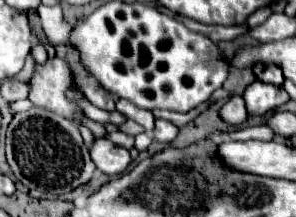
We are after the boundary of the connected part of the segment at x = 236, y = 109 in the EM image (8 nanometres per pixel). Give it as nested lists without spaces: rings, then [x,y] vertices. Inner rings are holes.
[[[233,96],[223,108],[221,108],[221,116],[223,120],[231,122],[231,124],[239,124],[247,118],[247,108],[243,102],[243,96]]]

